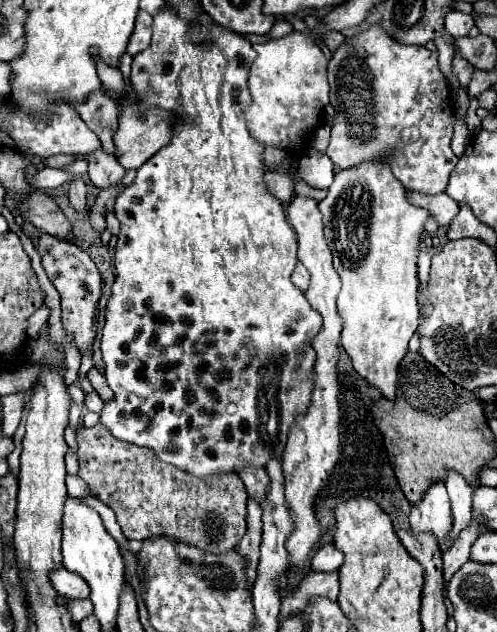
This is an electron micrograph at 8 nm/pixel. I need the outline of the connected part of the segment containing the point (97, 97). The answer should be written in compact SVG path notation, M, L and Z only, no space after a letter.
M94 91L94 93L90 93L90 95L86 97L84 103L76 103L76 105L72 105L72 107L76 109L78 115L82 115L84 123L100 137L102 149L104 149L106 153L114 155L114 153L116 153L116 147L114 147L112 137L114 137L114 133L116 133L116 129L118 129L118 103L116 103L114 99L110 99L104 91Z

